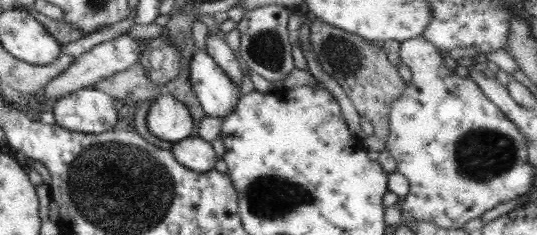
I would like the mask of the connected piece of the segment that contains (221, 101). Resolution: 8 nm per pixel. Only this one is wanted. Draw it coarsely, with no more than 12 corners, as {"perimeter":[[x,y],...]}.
{"perimeter":[[206,49],[189,65],[192,91],[206,115],[224,117],[239,86]]}

